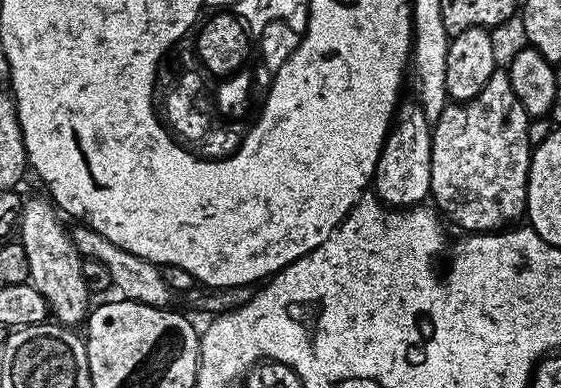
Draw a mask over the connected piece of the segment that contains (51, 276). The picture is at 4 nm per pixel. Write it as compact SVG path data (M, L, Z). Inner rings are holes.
M28 197L24 201L19 213L17 238L28 256L30 284L41 292L41 296L45 296L50 317L61 326L75 328L89 313L89 291L83 275L84 259L79 257L68 227L63 227L64 219L60 211L46 197L43 198Z

